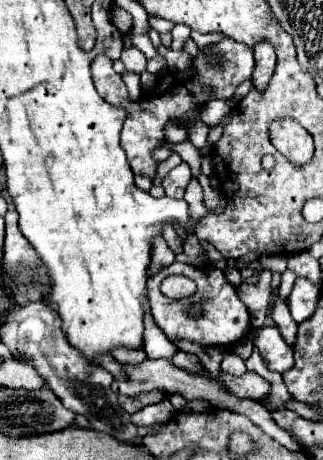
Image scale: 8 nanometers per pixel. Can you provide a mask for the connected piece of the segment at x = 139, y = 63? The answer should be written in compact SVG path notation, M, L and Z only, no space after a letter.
M125 48L125 50L121 52L121 62L125 64L125 70L135 72L135 74L141 74L141 72L145 70L147 58L145 58L143 52L139 52L137 48Z

